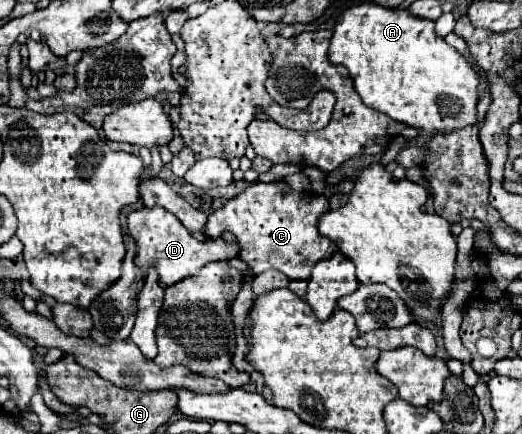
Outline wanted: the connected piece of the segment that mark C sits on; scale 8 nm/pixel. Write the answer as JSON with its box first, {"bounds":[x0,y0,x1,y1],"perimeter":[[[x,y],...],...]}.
{"bounds":[206,180,336,280],"perimeter":[[[284,180],[268,184],[256,182],[208,216],[206,236],[218,238],[222,232],[232,232],[240,244],[238,258],[248,264],[252,274],[274,268],[286,274],[290,280],[308,280],[314,264],[330,258],[336,252],[336,244],[320,236],[316,228],[318,216],[326,210],[326,196],[296,192]]]}

